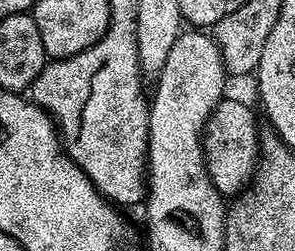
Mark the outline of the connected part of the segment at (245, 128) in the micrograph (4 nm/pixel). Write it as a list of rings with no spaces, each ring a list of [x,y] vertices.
[[[225,97],[220,100],[202,136],[204,144],[204,168],[208,170],[210,181],[220,190],[221,196],[235,197],[244,190],[254,174],[254,164],[258,159],[258,138],[252,124],[252,111],[240,99]]]

